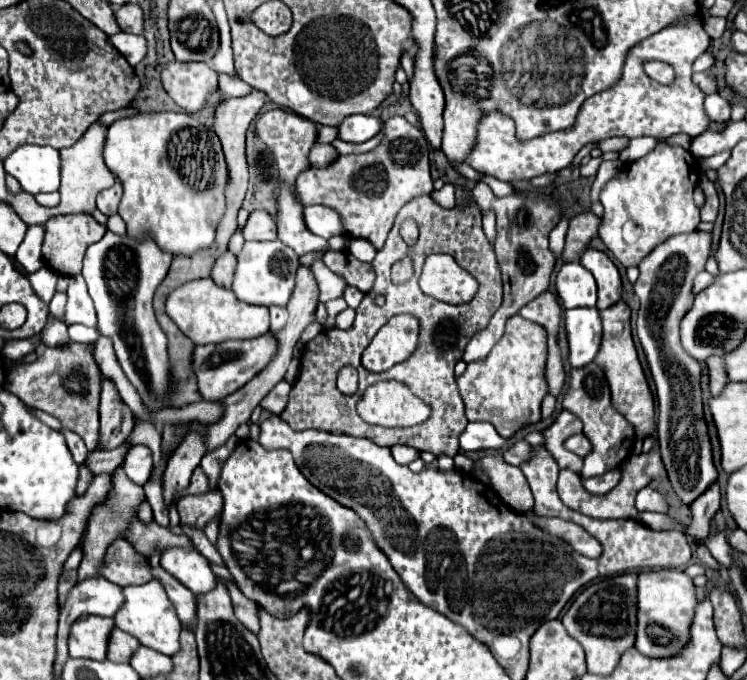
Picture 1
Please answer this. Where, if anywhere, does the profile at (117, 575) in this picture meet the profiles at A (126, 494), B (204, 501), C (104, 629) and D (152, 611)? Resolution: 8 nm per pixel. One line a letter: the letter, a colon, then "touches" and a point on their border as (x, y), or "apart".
A: touches (104, 553)
B: apart
C: apart
D: touches (137, 584)

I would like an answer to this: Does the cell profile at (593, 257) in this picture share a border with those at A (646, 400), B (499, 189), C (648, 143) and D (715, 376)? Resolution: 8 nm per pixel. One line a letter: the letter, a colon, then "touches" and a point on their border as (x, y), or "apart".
A: touches (610, 305)
B: apart
C: apart
D: apart

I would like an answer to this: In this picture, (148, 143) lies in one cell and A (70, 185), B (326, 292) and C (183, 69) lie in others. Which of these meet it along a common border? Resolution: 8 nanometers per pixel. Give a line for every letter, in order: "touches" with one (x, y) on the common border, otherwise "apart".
A: touches (103, 156)
B: apart
C: touches (189, 112)

